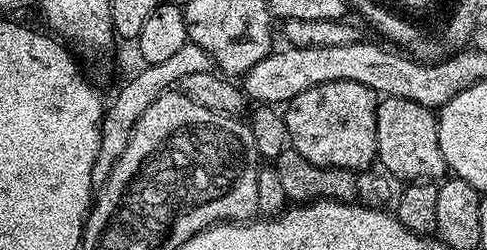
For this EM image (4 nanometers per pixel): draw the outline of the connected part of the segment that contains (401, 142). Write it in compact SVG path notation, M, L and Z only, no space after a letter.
M384 98L377 109L377 159L382 170L404 181L442 180L449 168L441 153L436 112L413 101Z

